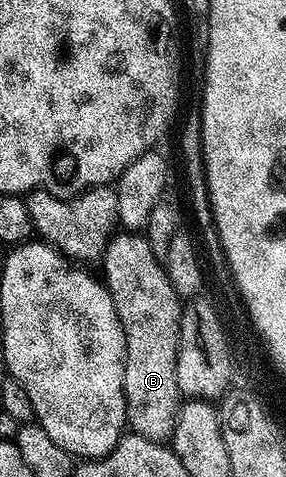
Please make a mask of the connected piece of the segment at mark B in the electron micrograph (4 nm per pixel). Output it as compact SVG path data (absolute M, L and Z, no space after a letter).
M130 229L121 233L111 238L100 266L126 338L126 422L133 434L165 444L173 436L180 406L176 361L184 303L170 284L166 268L154 255L145 234Z

